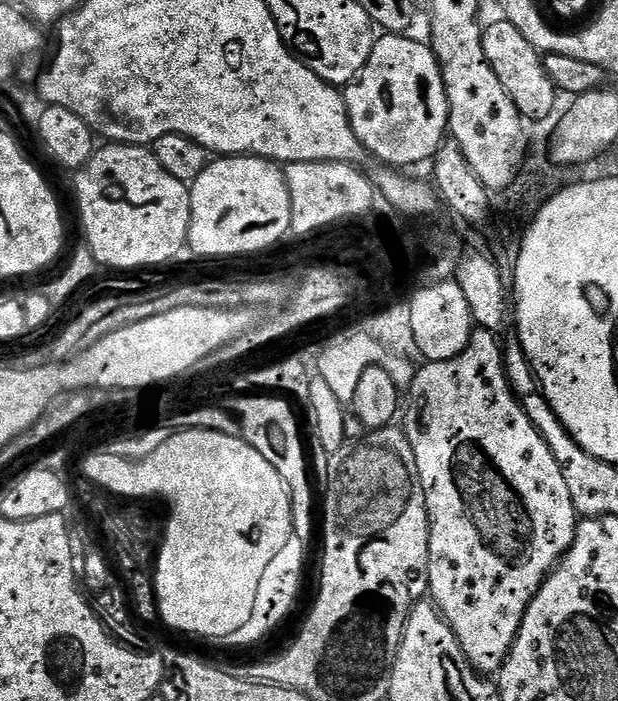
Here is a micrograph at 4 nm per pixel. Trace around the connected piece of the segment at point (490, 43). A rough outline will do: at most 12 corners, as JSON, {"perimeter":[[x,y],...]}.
{"perimeter":[[497,18],[486,62],[521,117],[550,115],[558,89],[541,53]]}

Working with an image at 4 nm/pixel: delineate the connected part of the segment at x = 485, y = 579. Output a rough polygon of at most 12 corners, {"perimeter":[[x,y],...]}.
{"perimeter":[[473,327],[402,427],[428,592],[496,674],[574,542],[558,458]]}

